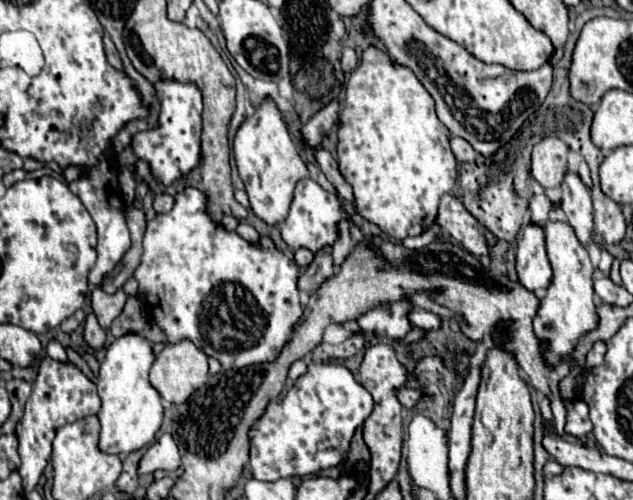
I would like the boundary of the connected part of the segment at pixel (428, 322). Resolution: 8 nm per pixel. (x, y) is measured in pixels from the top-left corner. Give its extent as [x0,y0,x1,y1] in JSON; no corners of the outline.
[409,309,443,331]

